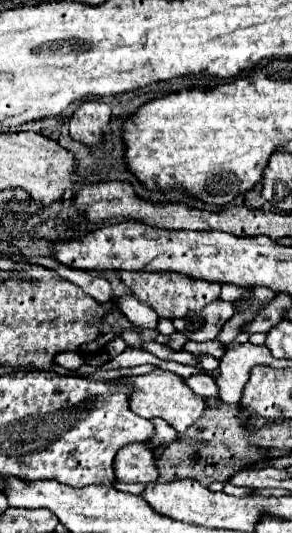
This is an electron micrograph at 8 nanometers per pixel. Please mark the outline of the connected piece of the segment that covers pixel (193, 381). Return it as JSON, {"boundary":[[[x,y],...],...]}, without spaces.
{"boundary":[[[199,373],[199,375],[191,375],[189,379],[185,379],[187,381],[187,385],[195,391],[195,393],[199,393],[201,397],[219,397],[219,387],[217,387],[217,383],[215,383],[215,379],[211,379],[209,375],[205,375],[205,373]]]}

